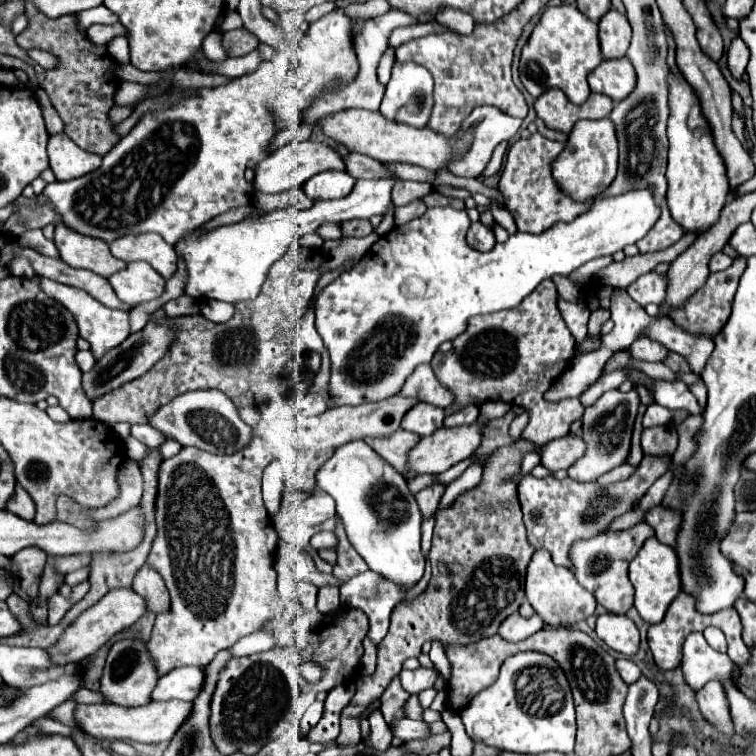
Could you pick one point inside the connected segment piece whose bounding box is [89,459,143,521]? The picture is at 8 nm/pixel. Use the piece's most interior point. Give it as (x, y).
(130, 479)

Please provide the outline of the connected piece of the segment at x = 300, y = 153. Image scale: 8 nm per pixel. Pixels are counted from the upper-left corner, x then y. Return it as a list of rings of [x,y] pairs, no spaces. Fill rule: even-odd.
[[[291,141],[287,145],[283,145],[281,149],[277,149],[275,153],[267,155],[255,171],[255,189],[263,191],[263,193],[281,193],[287,191],[291,187],[299,187],[303,183],[309,181],[309,177],[327,171],[327,169],[345,169],[343,157],[329,145],[325,143],[313,143],[313,141]]]

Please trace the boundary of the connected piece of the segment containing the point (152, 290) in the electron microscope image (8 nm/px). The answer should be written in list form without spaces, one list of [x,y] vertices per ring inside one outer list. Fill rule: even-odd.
[[[145,261],[127,263],[125,269],[109,277],[109,283],[117,297],[131,305],[157,299],[165,289],[165,279]]]

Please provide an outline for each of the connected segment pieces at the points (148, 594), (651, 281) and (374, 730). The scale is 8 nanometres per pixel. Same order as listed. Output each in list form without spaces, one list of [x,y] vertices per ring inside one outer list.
[[[143,565],[139,569],[139,573],[135,575],[133,581],[133,591],[137,591],[137,595],[141,595],[145,599],[147,611],[157,613],[165,613],[169,611],[169,591],[161,579],[161,575],[153,569],[149,569],[147,565]]]
[[[651,271],[647,275],[641,275],[635,283],[631,283],[627,287],[627,293],[641,307],[649,303],[659,305],[661,299],[665,299],[665,287],[667,287],[667,275],[657,275]]]
[[[375,711],[369,715],[369,723],[371,723],[371,731],[367,737],[363,737],[363,743],[375,751],[387,751],[391,747],[391,731],[381,715],[381,711]]]

